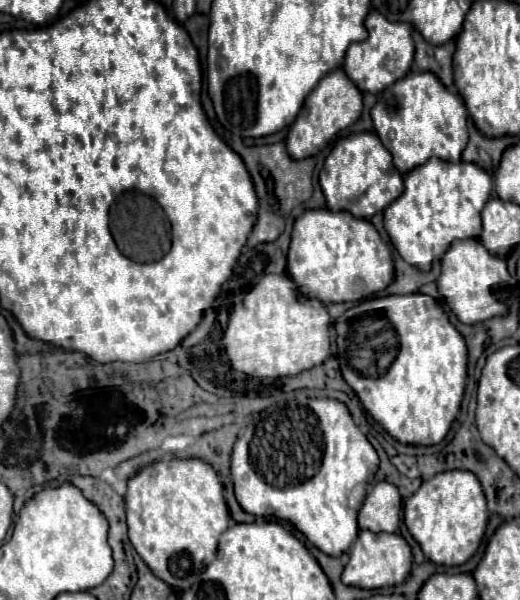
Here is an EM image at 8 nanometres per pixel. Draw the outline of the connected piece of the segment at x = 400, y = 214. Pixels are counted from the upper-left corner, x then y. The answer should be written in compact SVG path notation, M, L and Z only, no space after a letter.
M430 158L426 164L416 166L414 170L404 174L404 192L384 210L384 228L402 256L404 262L428 272L434 258L442 258L452 240L458 238L478 238L480 236L480 208L484 208L486 200L492 192L492 176L472 162L448 162L442 158Z

